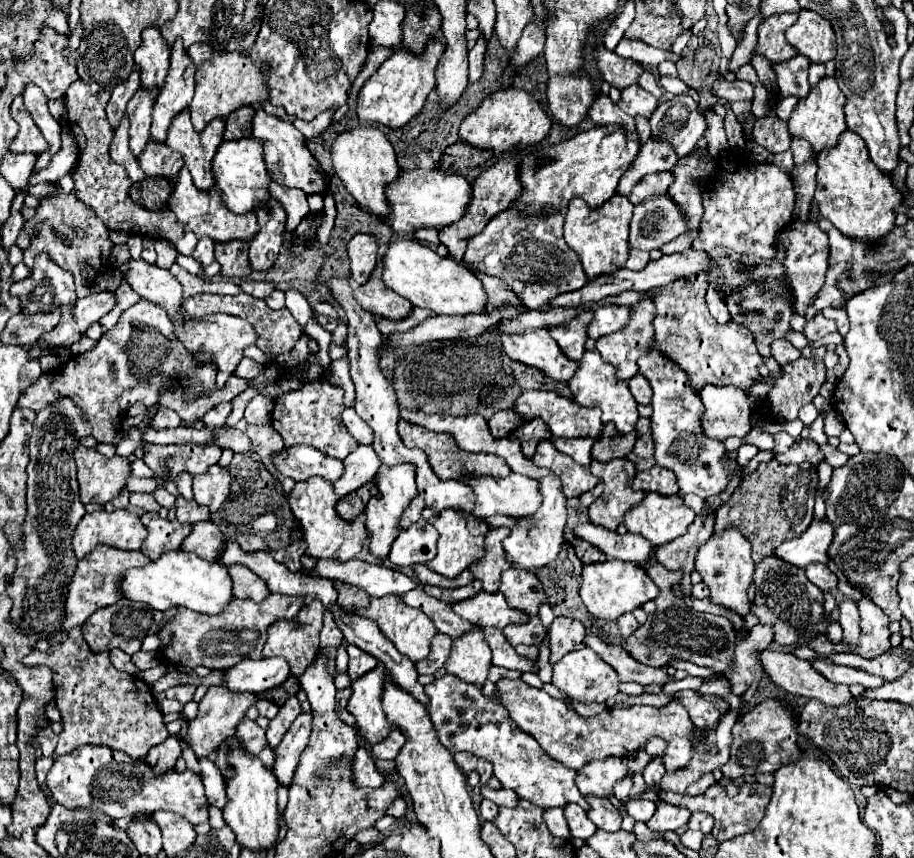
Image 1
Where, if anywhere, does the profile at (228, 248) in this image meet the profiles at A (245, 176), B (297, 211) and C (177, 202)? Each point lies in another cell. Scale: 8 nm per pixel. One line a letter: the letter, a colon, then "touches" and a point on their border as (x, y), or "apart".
A: apart
B: apart
C: touches (232, 240)

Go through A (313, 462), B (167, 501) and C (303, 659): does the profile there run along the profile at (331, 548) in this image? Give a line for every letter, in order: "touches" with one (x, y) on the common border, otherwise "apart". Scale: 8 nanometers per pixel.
A: touches (316, 476)
B: apart
C: apart

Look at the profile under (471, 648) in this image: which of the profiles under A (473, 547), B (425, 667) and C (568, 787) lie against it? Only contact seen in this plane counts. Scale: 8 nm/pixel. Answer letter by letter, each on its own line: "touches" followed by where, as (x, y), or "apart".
A: apart
B: touches (450, 653)
C: touches (462, 680)

